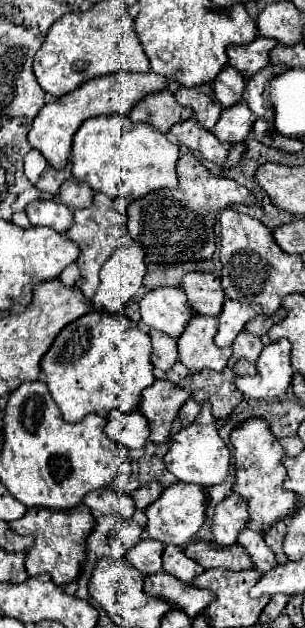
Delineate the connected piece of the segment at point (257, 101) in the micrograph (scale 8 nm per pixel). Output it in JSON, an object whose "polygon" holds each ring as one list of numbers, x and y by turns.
{"polygon":[[268,65,268,69,262,69,260,73,256,73,256,77,250,77,246,81,246,91,244,91,244,101,250,107,250,111,256,117,262,117,266,121,274,119,274,109,272,105,266,101,264,91,266,91,266,83,270,83,274,77,282,75,288,67,286,65]]}

